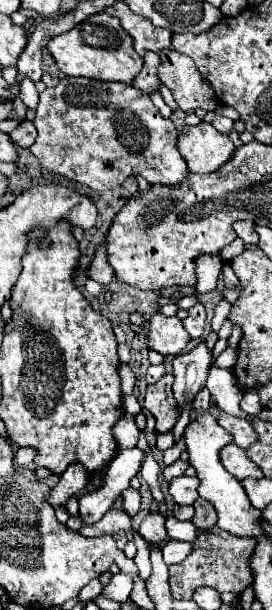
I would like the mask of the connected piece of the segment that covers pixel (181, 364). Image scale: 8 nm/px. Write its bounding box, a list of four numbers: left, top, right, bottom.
[174,343,212,409]

